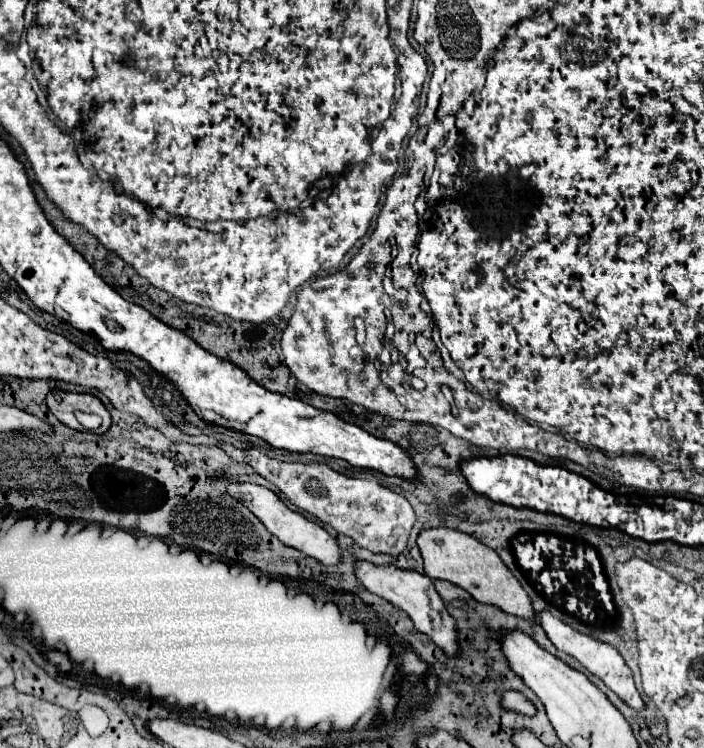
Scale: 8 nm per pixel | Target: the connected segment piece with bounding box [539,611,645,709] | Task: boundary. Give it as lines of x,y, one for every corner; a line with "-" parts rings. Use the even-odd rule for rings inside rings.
541,611
541,613
539,613
539,623
541,623
541,627
545,629
549,641
551,641
559,651
565,651
565,653
573,655
587,671
591,671
593,675
597,675
597,677
599,677
611,691
615,691
629,707
633,707
633,709
643,709
643,707
645,707
645,705
643,705
643,699
641,699
641,695
639,695
639,691
635,689
633,673
631,673
631,669
627,667
627,663
623,661
621,653
619,653
615,647
611,647
611,645
607,645
607,643
603,643
603,641
591,637
591,635
583,635
581,631
577,631
577,629
573,629
571,625
563,623
561,619
553,617
549,611

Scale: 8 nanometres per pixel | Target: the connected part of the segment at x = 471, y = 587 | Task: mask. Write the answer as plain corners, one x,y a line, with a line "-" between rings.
435,527
435,529
423,529
419,533
417,545
419,545
423,561
425,561
425,573
431,579
451,581
451,583
467,589
477,601
497,605
499,609
503,609
507,613
513,613
513,615
519,615
525,619
533,617
531,601
529,601
527,593
523,591
523,587
519,585
519,581
513,577
513,573
507,569
507,565
499,559
499,555
491,547
477,541
475,537
471,537
463,531
457,531
457,529

